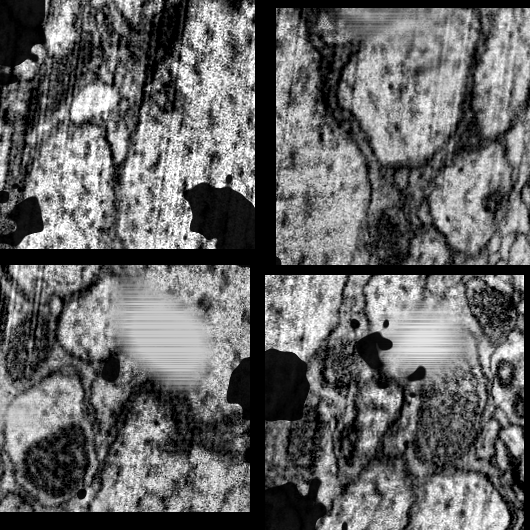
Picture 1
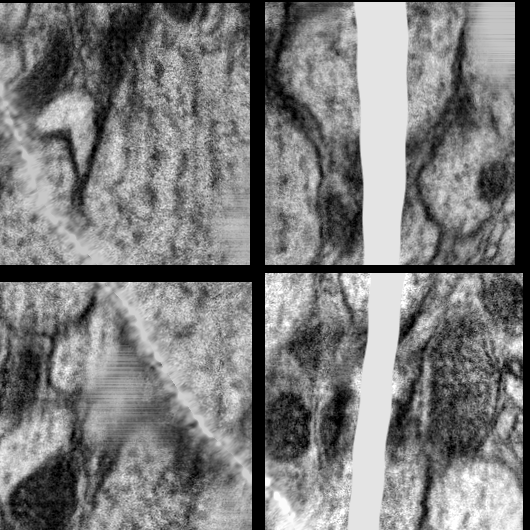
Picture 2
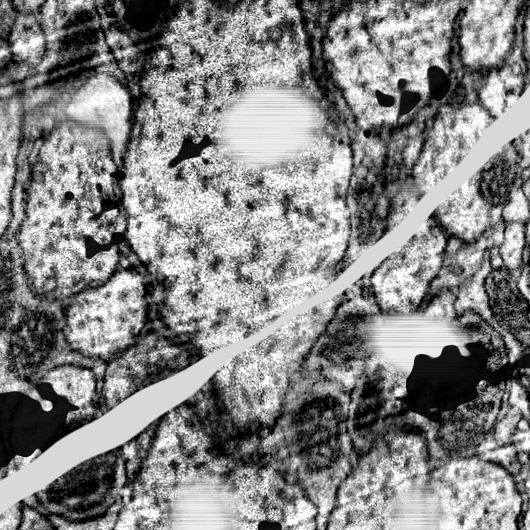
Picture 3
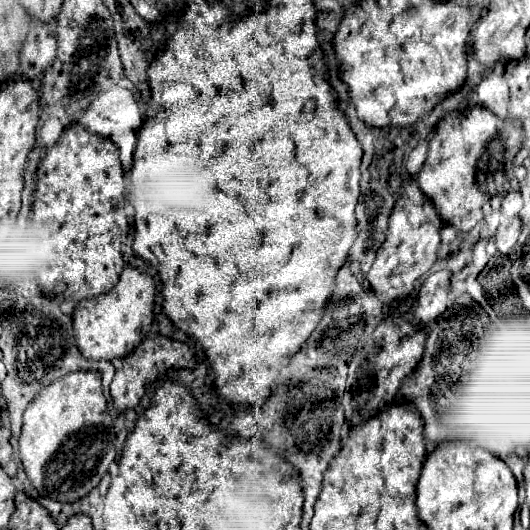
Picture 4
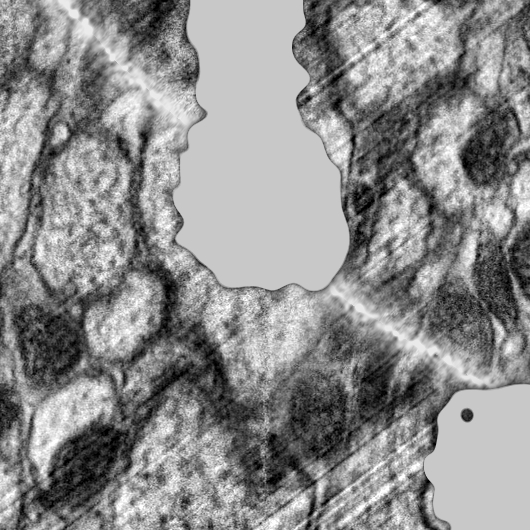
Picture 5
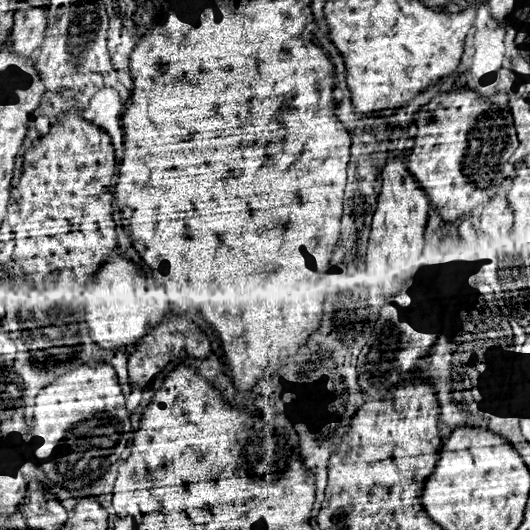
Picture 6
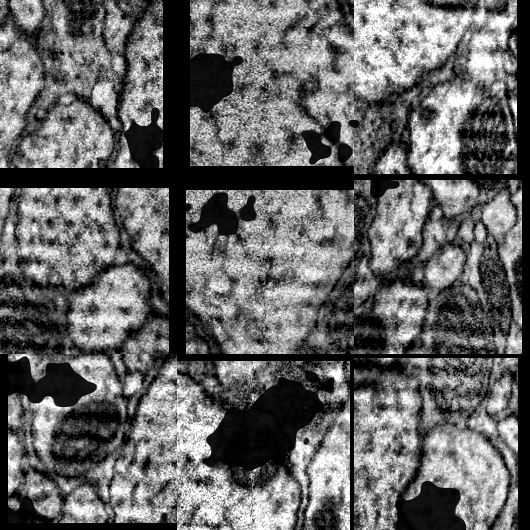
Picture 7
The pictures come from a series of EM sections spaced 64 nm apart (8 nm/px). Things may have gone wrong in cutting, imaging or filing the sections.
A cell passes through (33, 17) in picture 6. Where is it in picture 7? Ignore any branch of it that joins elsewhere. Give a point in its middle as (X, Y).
(26, 3)

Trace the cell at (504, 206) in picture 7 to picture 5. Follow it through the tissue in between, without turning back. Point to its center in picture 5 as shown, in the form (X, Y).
(499, 217)

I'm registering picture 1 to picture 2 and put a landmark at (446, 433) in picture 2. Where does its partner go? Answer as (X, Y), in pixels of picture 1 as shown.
(432, 442)

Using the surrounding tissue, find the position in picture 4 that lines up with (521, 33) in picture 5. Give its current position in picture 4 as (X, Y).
(529, 40)

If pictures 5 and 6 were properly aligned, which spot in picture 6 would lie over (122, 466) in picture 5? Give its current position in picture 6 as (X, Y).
(124, 459)

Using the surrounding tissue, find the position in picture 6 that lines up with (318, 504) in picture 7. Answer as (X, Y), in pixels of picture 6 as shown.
(333, 497)

